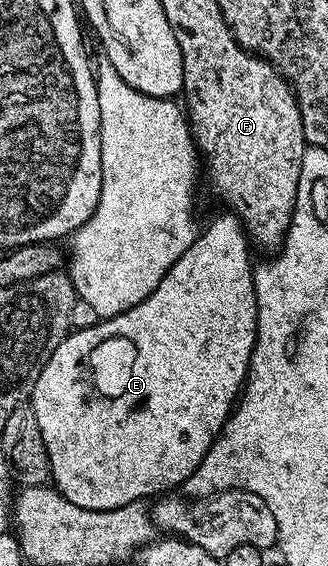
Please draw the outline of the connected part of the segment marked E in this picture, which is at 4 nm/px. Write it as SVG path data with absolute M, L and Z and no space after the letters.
M223 213L223 214L224 214L224 215L220 215L220 216L218 216L218 217L217 217L217 219L216 219L216 220L214 220L214 221L213 221L213 223L212 223L212 224L210 224L210 225L209 225L209 227L208 227L208 228L206 228L206 229L205 229L205 231L204 231L204 228L203 228L203 230L201 230L201 231L200 231L200 232L199 232L199 234L197 234L197 236L196 236L196 239L195 239L195 240L194 240L194 241L193 241L193 243L192 243L192 244L191 244L191 245L190 245L190 249L186 249L186 253L182 253L182 257L178 257L178 261L174 261L174 265L173 265L173 266L172 266L172 268L170 268L170 269L169 269L169 270L168 270L168 271L167 271L167 273L165 273L165 275L164 275L164 276L163 276L163 277L162 277L162 281L158 281L158 289L154 289L154 293L150 293L150 297L146 297L146 301L142 301L142 302L141 302L141 303L139 303L139 304L138 304L138 305L134 305L134 309L130 309L130 310L129 310L129 311L127 311L127 312L126 312L126 313L122 313L122 314L121 314L121 315L115 315L115 316L114 316L114 317L110 317L110 318L109 318L109 319L100 319L100 320L99 320L99 321L96 321L96 324L94 324L94 325L93 325L93 327L84 327L84 328L82 328L82 329L81 329L81 331L76 331L76 330L73 330L73 331L72 331L72 332L71 332L71 333L70 333L70 334L68 334L68 336L66 336L66 338L64 338L64 340L63 340L63 341L62 341L62 342L61 342L61 343L60 343L60 344L59 344L59 345L58 345L58 349L54 349L54 353L50 353L50 361L46 361L46 365L45 365L45 366L44 366L44 368L43 368L43 369L42 369L42 373L38 373L38 381L37 381L37 382L36 382L36 383L35 383L35 385L34 385L34 386L33 386L33 387L32 387L32 393L31 393L31 396L30 396L30 404L31 404L31 405L32 405L32 407L33 407L33 411L34 411L34 415L35 415L35 416L36 416L36 418L37 418L37 427L38 427L38 429L40 429L40 430L41 430L41 435L42 435L42 441L44 441L44 442L45 442L45 447L46 447L46 453L48 453L48 454L49 454L49 469L50 469L50 471L51 471L51 476L50 476L50 479L51 479L51 482L52 482L52 483L53 483L53 484L54 484L54 486L55 486L55 488L56 488L56 490L57 490L57 491L59 491L59 492L60 492L60 495L61 495L61 497L63 497L63 498L64 498L64 499L65 499L65 500L66 500L66 501L70 501L70 502L71 502L71 503L73 503L73 504L74 504L74 505L78 505L78 506L79 506L79 507L81 507L81 508L82 508L82 509L90 509L90 510L91 510L91 511L109 511L109 510L110 510L110 509L118 509L118 508L119 508L119 507L125 507L125 506L126 506L126 505L130 505L130 504L131 504L131 503L140 503L140 502L141 502L141 501L144 501L144 498L146 498L146 497L147 497L147 495L156 495L156 494L157 494L157 495L156 495L156 496L159 496L159 495L160 495L160 494L161 494L161 493L164 493L164 492L160 492L160 493L159 493L159 491L164 491L164 490L166 490L166 489L167 489L167 487L176 487L176 488L179 488L179 487L180 487L180 486L181 486L181 485L183 485L183 484L184 484L184 482L186 482L186 481L187 481L187 479L188 479L188 478L189 478L189 477L190 477L190 473L194 473L194 469L198 469L198 465L199 465L199 464L200 464L200 462L201 462L201 461L202 461L202 457L206 457L206 453L207 453L207 452L208 452L208 450L209 450L209 449L210 449L210 445L211 445L211 444L212 444L212 442L213 442L213 441L215 441L215 440L216 440L216 436L217 436L217 435L219 435L219 434L220 434L220 430L221 430L221 429L222 429L222 428L224 428L224 422L226 422L226 420L227 420L227 419L228 419L228 417L229 417L229 415L231 415L231 414L232 414L232 412L233 412L233 410L234 410L234 404L235 404L235 403L236 403L236 402L237 402L237 399L238 399L238 396L239 396L239 395L240 395L240 394L241 394L241 391L242 391L242 388L243 388L243 386L244 386L244 384L245 384L245 382L246 382L246 380L247 380L247 378L248 378L248 366L249 366L249 365L250 365L250 361L251 361L251 360L252 360L252 350L253 350L253 349L254 349L254 345L255 345L255 344L256 344L256 322L257 322L257 321L258 321L258 305L257 305L257 304L256 304L256 286L255 286L255 285L254 285L254 281L253 281L253 280L252 280L252 272L253 272L253 270L254 270L254 263L253 263L253 260L251 260L251 261L250 261L250 260L248 260L248 247L249 247L249 248L250 248L250 240L249 240L249 238L248 238L248 236L247 236L247 234L246 234L246 232L245 232L245 229L244 229L244 225L243 225L243 223L241 223L241 222L240 222L240 220L239 220L239 219L237 219L237 218L236 218L236 216L235 216L235 215L233 215L233 214L231 214L231 213Z

